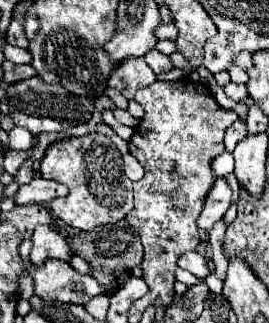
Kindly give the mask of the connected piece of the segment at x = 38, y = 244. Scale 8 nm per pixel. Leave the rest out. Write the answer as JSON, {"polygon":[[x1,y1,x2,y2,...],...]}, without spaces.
{"polygon":[[37,226,33,232,33,250,31,250,31,260,35,264,41,264,47,258,59,258,59,260,71,260,73,250,71,250,71,238,63,236,57,232,55,226]]}

